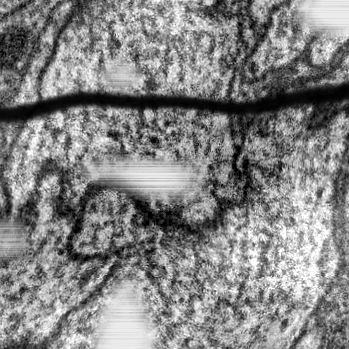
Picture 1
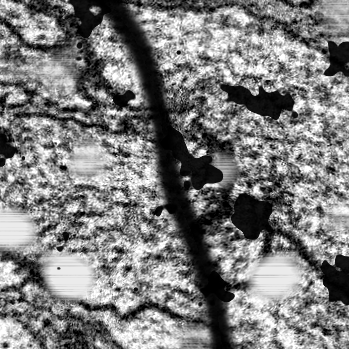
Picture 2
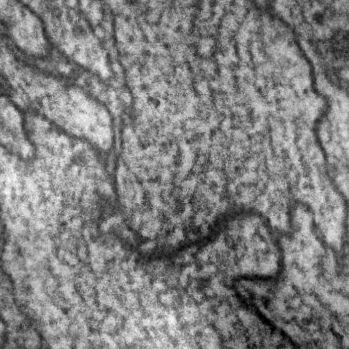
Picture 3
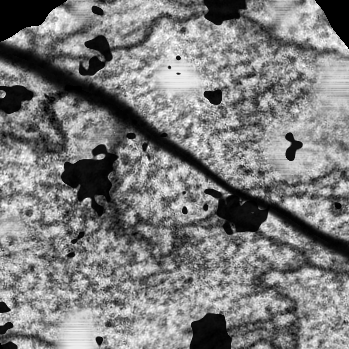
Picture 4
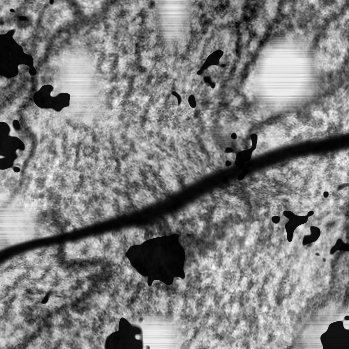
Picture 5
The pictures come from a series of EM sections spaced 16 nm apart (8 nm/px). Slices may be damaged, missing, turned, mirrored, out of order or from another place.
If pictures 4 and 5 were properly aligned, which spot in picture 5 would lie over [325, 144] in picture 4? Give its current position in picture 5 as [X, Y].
[209, 23]

